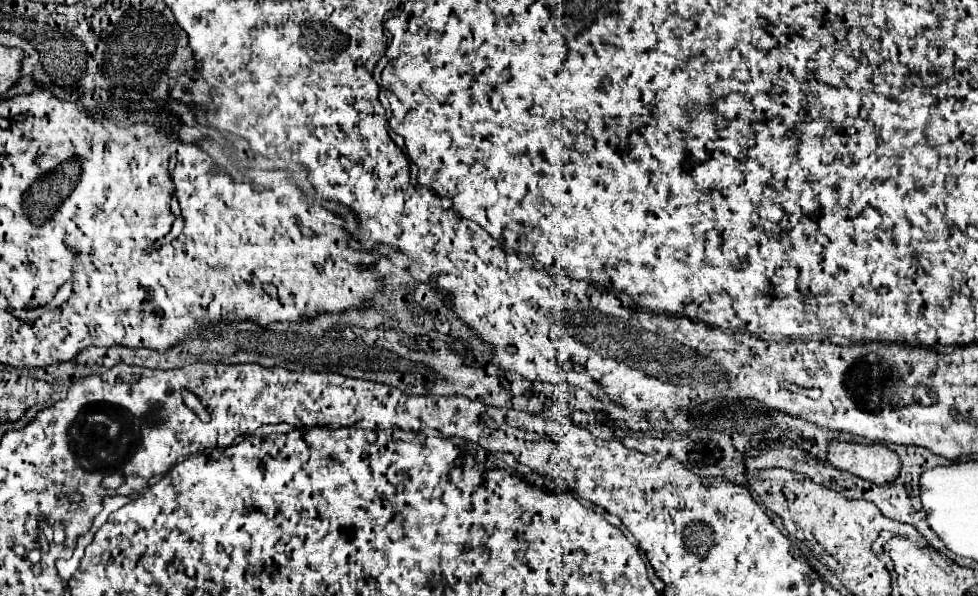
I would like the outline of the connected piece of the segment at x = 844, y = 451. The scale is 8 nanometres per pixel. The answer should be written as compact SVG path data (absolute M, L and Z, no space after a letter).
M831 440L827 448L827 460L849 474L885 486L899 476L899 456L883 444L859 444Z

